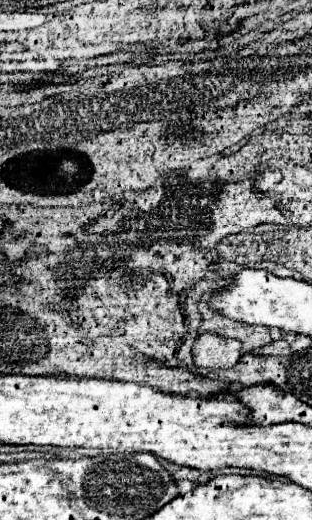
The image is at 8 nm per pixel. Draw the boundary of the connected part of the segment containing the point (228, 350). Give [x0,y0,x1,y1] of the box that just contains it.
[193,334,241,368]

